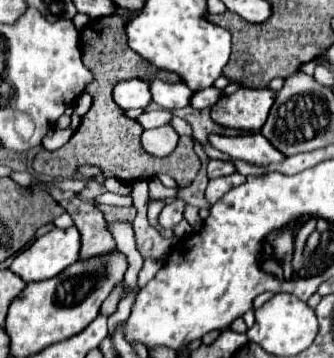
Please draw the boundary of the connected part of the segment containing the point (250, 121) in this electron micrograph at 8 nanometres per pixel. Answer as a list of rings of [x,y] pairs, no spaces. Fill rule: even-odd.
[[[239,88],[241,92],[233,92],[231,96],[223,96],[211,108],[211,118],[219,126],[235,128],[235,130],[249,130],[259,132],[267,120],[269,108],[273,106],[275,92],[269,88],[253,90],[253,88]]]

